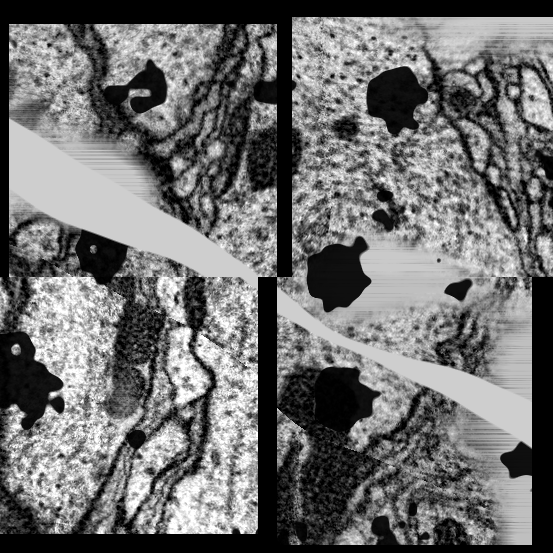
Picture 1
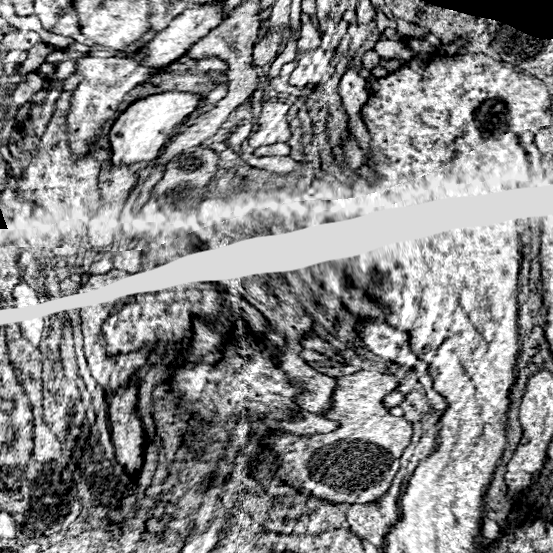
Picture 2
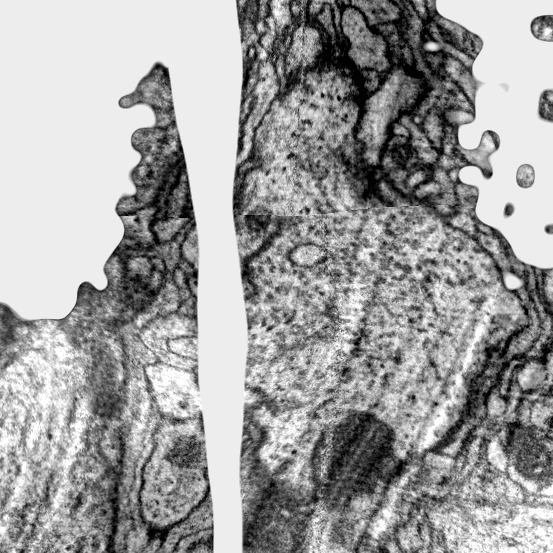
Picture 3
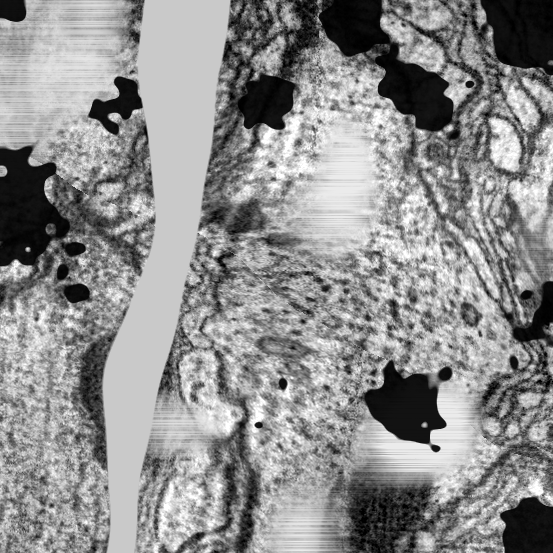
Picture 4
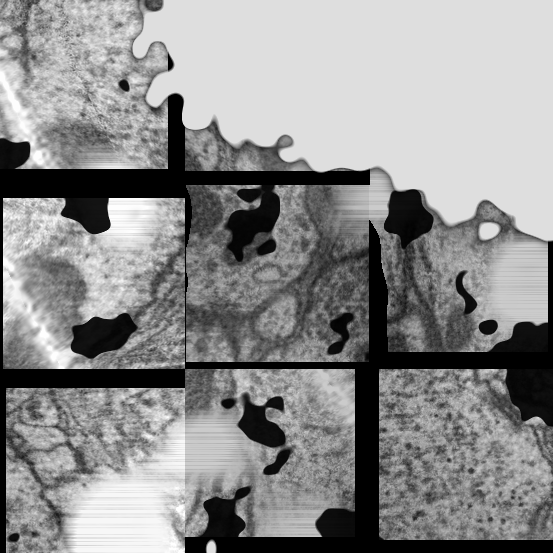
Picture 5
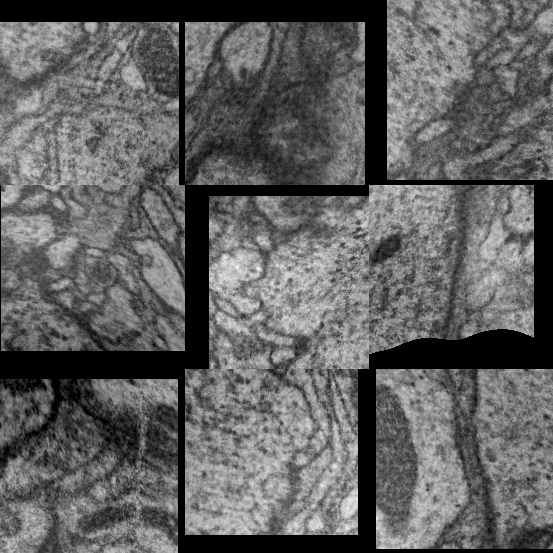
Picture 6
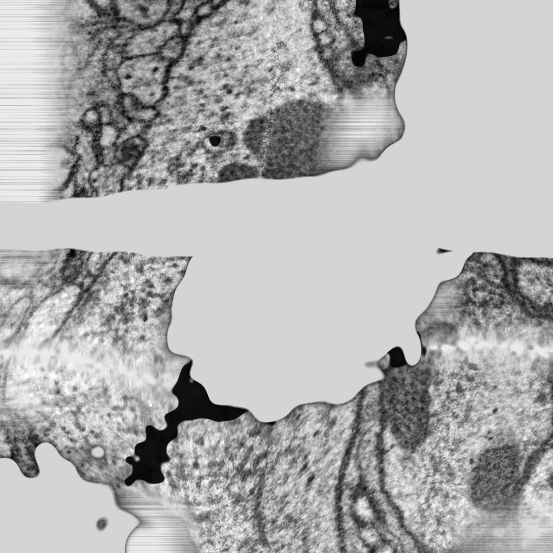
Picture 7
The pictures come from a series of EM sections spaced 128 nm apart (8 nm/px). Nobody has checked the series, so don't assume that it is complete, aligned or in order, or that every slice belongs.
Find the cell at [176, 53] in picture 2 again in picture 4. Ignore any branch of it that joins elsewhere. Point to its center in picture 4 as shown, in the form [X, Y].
[521, 103]

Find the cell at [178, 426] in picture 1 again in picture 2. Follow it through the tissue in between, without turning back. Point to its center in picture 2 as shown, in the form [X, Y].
[344, 464]

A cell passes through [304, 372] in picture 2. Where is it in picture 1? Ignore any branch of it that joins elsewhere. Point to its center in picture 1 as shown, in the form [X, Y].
[192, 382]

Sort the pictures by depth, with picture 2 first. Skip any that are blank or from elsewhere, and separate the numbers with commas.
2, 6, 3, 4, 1, 5, 7

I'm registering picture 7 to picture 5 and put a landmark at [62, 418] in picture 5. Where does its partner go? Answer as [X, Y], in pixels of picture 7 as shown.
[125, 20]

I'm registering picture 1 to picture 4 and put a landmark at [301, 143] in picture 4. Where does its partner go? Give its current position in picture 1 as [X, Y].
[310, 83]

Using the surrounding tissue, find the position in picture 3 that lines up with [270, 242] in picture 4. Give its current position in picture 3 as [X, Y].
[302, 262]

